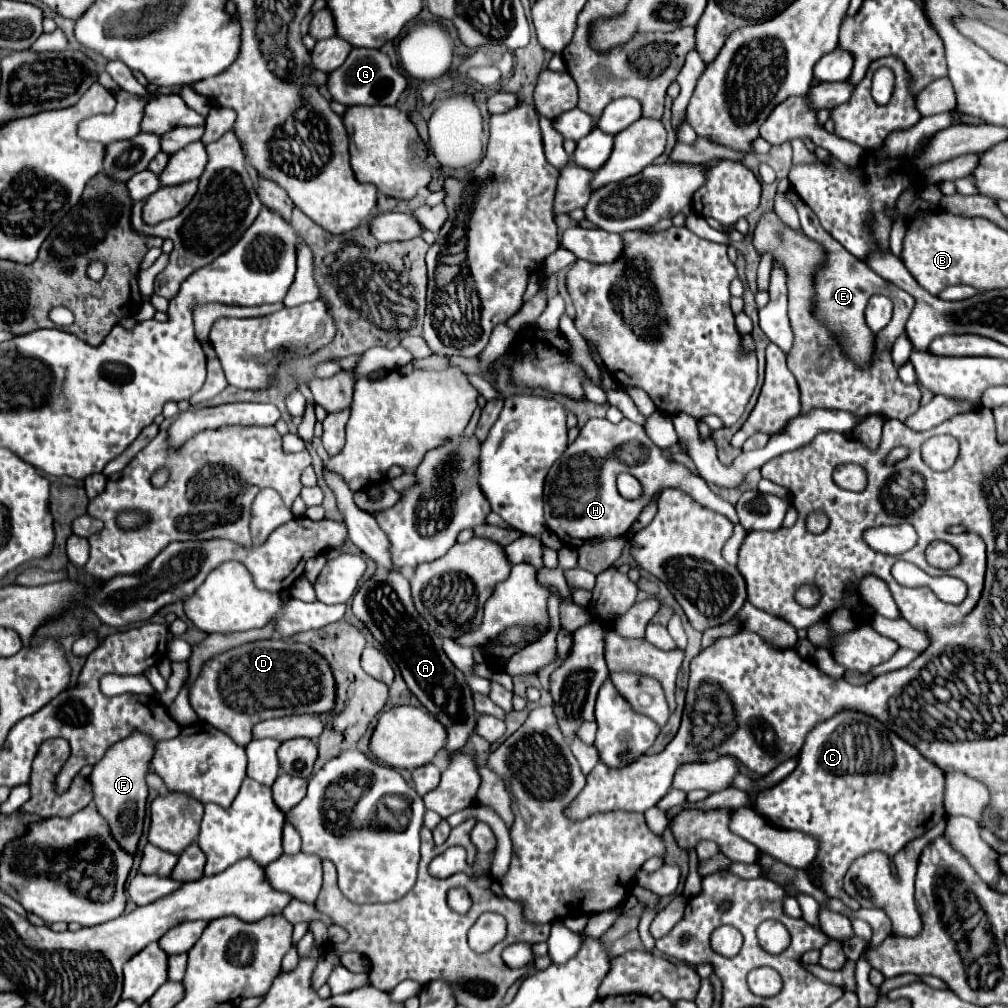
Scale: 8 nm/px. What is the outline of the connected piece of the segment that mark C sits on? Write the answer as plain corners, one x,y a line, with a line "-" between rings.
844,709
830,719
818,723
808,735
800,749
798,767
776,787
766,787
756,799
756,809
764,813
774,825
780,823
784,829
796,829
820,839
820,853
814,859
822,867
820,885
826,895
844,901
850,909
860,909
860,903
852,899
844,887
842,879
850,863
870,851
882,851
894,855
912,841
916,835
926,833
944,815
944,773
942,769
926,759
914,745
900,739
882,721
872,715

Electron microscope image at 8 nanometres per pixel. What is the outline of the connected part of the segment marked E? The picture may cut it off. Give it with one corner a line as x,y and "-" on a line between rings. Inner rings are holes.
800,199
796,201
796,211
798,211
798,217
800,217
802,231
810,239
816,239
818,243
822,243
826,247
826,263
818,271
818,277
816,277
816,295
812,311
834,333
834,337
838,339
838,342
842,345
844,351
848,353
848,356
856,361
858,367
866,367
874,352
873,346
876,345
877,353
890,350
894,341
900,336
900,333
904,333
904,325
906,325
908,315
912,313
912,307
914,307
914,297
910,297
906,291
902,291
894,283
884,281
866,263
860,263
852,253
848,253
836,239
832,239
832,235
828,235
824,231
824,227
820,227
820,221
816,219
814,211
804,201
800,201
-
872,293
888,295
892,299
892,303
894,303
892,319
877,334
876,340
874,340
875,336
866,325
864,319
864,310

